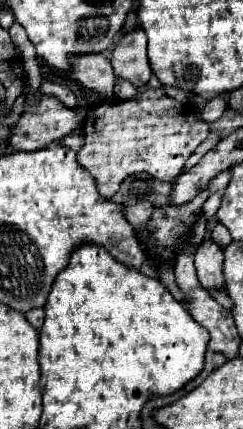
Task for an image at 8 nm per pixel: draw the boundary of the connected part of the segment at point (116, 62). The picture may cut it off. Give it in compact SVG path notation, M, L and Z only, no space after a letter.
M134 30L130 34L124 34L116 48L112 50L112 68L118 78L130 80L136 88L144 86L150 76L150 62L146 56L146 34L144 30Z

